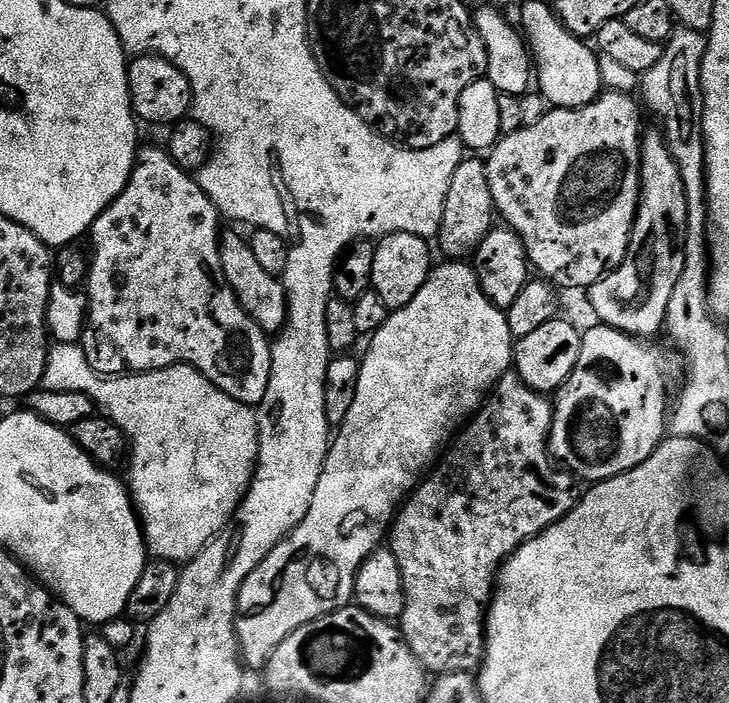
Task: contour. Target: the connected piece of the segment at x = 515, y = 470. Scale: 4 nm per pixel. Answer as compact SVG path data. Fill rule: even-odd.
M508 371L492 389L487 400L480 406L479 412L467 421L466 427L455 437L454 443L443 453L442 459L431 469L430 475L416 485L415 492L404 501L397 511L390 529L390 547L398 566L402 570L404 583L404 613L400 615L398 627L400 635L410 646L414 658L429 675L477 671L484 662L484 642L486 639L486 617L488 605L492 603L492 593L496 586L497 575L512 553L516 552L527 540L533 540L542 534L554 522L558 522L578 503L576 492L577 477L565 470L548 450L548 431L552 428L552 400L543 392L535 392L515 371Z

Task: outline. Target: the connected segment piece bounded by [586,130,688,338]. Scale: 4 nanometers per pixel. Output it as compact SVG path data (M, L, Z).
M645 131L640 142L640 201L628 253L621 264L601 276L586 292L588 304L599 323L637 338L656 338L652 336L662 332L670 294L674 294L674 286L682 274L687 221L682 176L664 141L664 133Z

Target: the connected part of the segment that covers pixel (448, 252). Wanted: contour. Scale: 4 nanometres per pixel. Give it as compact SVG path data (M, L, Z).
M461 159L458 170L454 170L454 178L450 178L450 190L446 190L446 206L442 210L442 226L438 243L440 252L452 262L464 262L475 257L478 246L488 237L494 227L496 203L490 194L490 178L488 166L483 159Z

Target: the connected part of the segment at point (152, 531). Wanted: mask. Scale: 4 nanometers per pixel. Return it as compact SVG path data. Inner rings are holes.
M53 343L49 347L42 388L46 392L86 394L86 398L90 398L96 403L99 415L108 417L110 422L114 422L114 426L118 426L118 430L122 430L122 434L126 434L130 449L130 463L126 468L126 473L128 472L126 483L130 489L132 503L136 506L136 514L140 517L140 527L144 530L144 543L155 559L168 560L171 564L183 566L188 561L193 560L215 536L219 536L228 527L230 518L236 515L237 508L244 501L244 495L248 493L248 488L252 484L252 475L256 472L260 431L256 421L257 413L254 411L253 405L243 404L234 398L230 398L230 394L218 390L218 386L214 386L199 370L190 367L188 364L175 364L169 368L154 370L153 372L134 372L123 376L103 376L98 374L98 370L94 370L94 366L90 366L90 362L80 344Z

